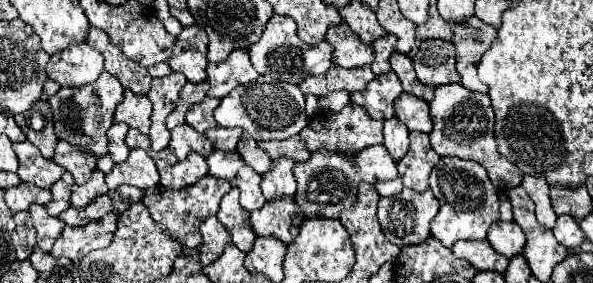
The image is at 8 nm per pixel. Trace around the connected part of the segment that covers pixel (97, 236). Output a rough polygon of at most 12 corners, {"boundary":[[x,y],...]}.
{"boundary":[[120,215],[68,227],[50,255],[80,261],[108,247]]}

